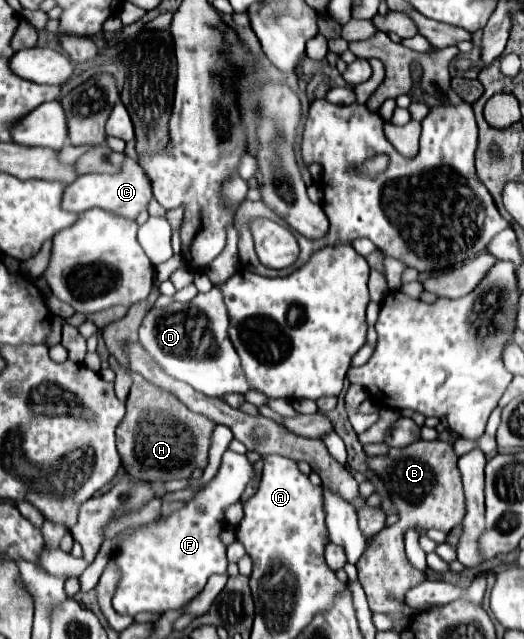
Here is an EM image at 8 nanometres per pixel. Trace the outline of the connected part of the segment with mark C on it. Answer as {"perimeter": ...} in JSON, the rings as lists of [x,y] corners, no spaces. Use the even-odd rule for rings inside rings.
{"perimeter":[[[125,156],[121,170],[115,174],[83,174],[73,184],[69,184],[63,194],[63,208],[77,212],[77,214],[89,208],[103,208],[103,210],[111,210],[119,216],[127,216],[135,220],[137,214],[147,208],[147,202],[151,200],[151,196],[153,196],[151,182],[147,174],[133,158]]]}

